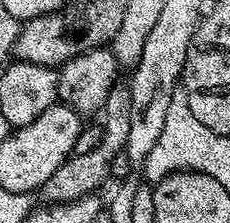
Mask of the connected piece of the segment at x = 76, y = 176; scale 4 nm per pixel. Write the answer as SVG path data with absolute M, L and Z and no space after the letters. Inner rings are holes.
M113 86L102 109L104 124L102 123L100 128L98 146L94 146L94 150L90 150L87 154L69 156L66 162L62 162L62 166L58 166L58 170L54 170L54 174L50 174L50 178L46 178L44 185L38 189L39 195L45 196L43 198L45 201L53 204L65 204L71 200L77 200L83 196L90 196L101 191L99 188L107 182L116 155L119 152L121 155L128 147L128 139L130 138L129 110L130 90L127 86Z

